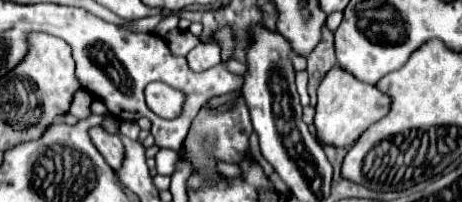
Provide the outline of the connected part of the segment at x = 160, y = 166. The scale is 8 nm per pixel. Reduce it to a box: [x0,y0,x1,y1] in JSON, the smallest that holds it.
[156,151,178,175]

